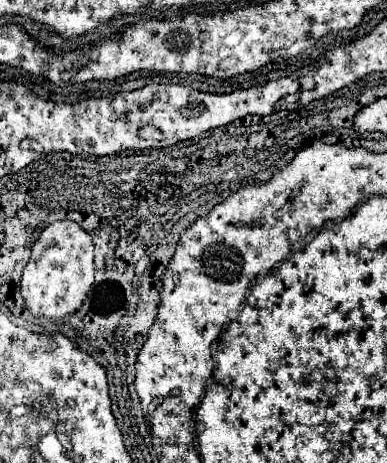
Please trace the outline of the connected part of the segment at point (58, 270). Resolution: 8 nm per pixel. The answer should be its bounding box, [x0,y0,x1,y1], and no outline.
[22,220,94,320]

